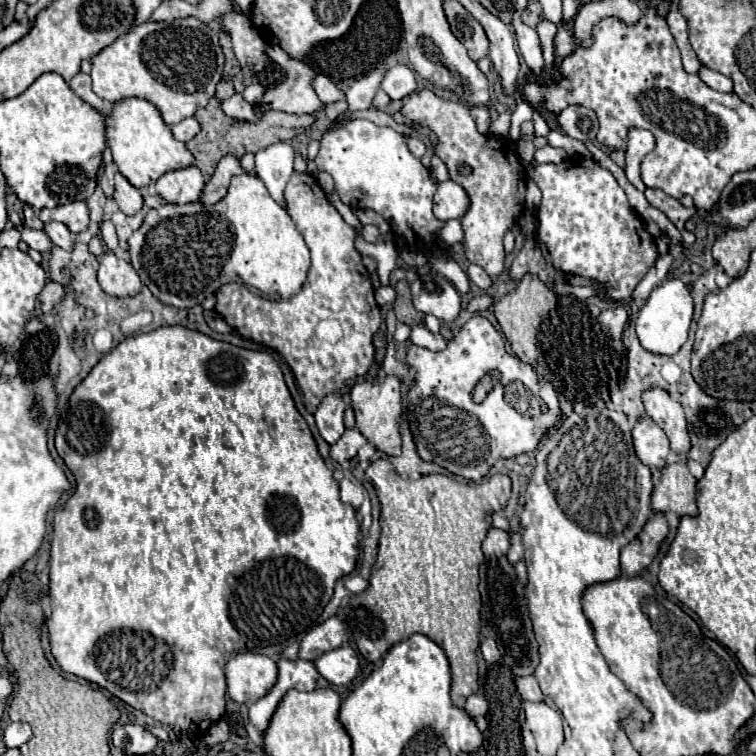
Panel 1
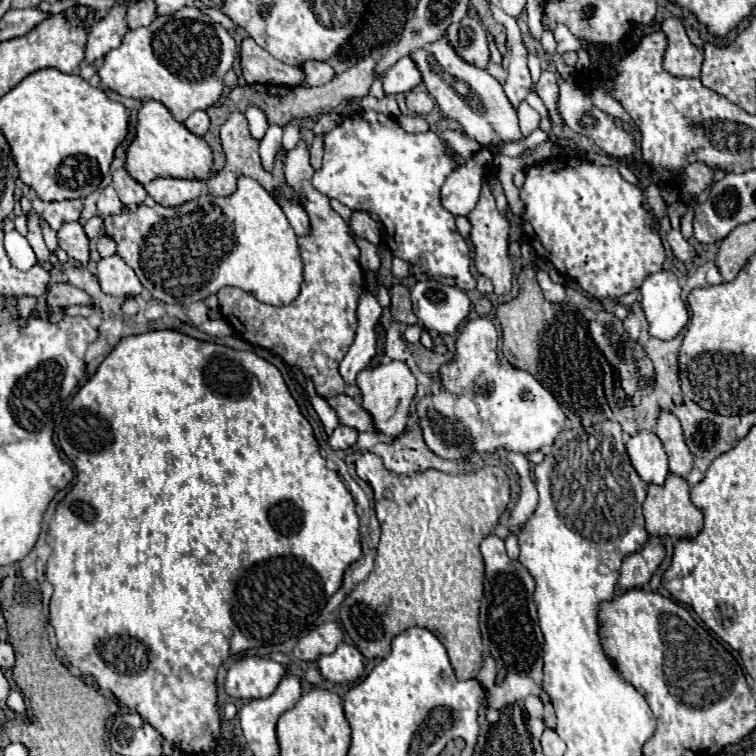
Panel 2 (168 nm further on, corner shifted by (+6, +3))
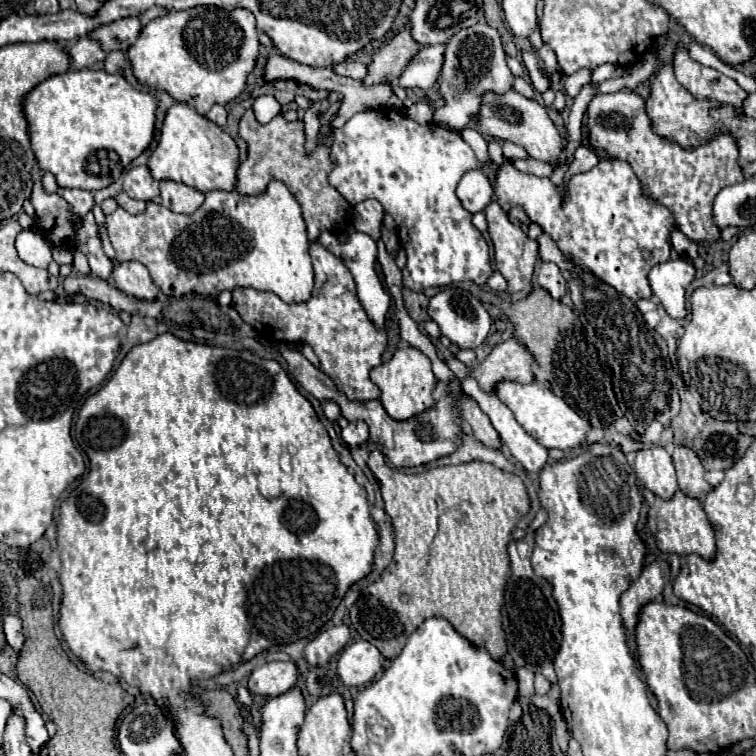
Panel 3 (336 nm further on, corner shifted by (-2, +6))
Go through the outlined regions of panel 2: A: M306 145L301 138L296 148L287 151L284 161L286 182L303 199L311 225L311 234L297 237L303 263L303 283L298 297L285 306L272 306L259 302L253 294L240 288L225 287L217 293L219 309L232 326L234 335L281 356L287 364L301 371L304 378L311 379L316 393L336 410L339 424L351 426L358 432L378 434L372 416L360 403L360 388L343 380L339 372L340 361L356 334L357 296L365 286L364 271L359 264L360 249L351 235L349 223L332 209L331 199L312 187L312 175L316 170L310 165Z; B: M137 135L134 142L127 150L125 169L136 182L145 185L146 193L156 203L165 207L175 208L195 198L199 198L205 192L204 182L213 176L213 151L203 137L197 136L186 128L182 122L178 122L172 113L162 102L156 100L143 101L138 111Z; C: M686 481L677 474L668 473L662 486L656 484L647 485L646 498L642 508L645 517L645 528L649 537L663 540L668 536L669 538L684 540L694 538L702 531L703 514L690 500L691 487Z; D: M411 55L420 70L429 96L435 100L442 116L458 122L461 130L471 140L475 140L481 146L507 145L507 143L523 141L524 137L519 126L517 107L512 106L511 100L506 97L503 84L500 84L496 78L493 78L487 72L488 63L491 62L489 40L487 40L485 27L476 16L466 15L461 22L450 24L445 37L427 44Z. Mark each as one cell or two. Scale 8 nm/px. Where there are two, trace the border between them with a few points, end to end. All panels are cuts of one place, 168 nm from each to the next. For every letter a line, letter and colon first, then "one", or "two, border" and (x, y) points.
A: two, border (325, 398), (338, 393), (346, 393), (359, 400)
B: two, border (203, 182), (197, 179), (156, 177), (145, 185)
C: one
D: two, border (445, 36), (455, 53), (465, 62), (472, 66), (486, 69)

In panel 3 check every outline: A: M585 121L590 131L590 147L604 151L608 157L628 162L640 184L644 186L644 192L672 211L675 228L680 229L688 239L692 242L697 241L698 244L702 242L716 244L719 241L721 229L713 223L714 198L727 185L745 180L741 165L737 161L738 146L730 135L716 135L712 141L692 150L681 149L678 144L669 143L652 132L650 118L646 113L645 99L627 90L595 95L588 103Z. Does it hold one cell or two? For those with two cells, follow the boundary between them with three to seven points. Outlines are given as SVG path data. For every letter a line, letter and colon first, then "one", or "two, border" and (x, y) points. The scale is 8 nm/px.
A: one

